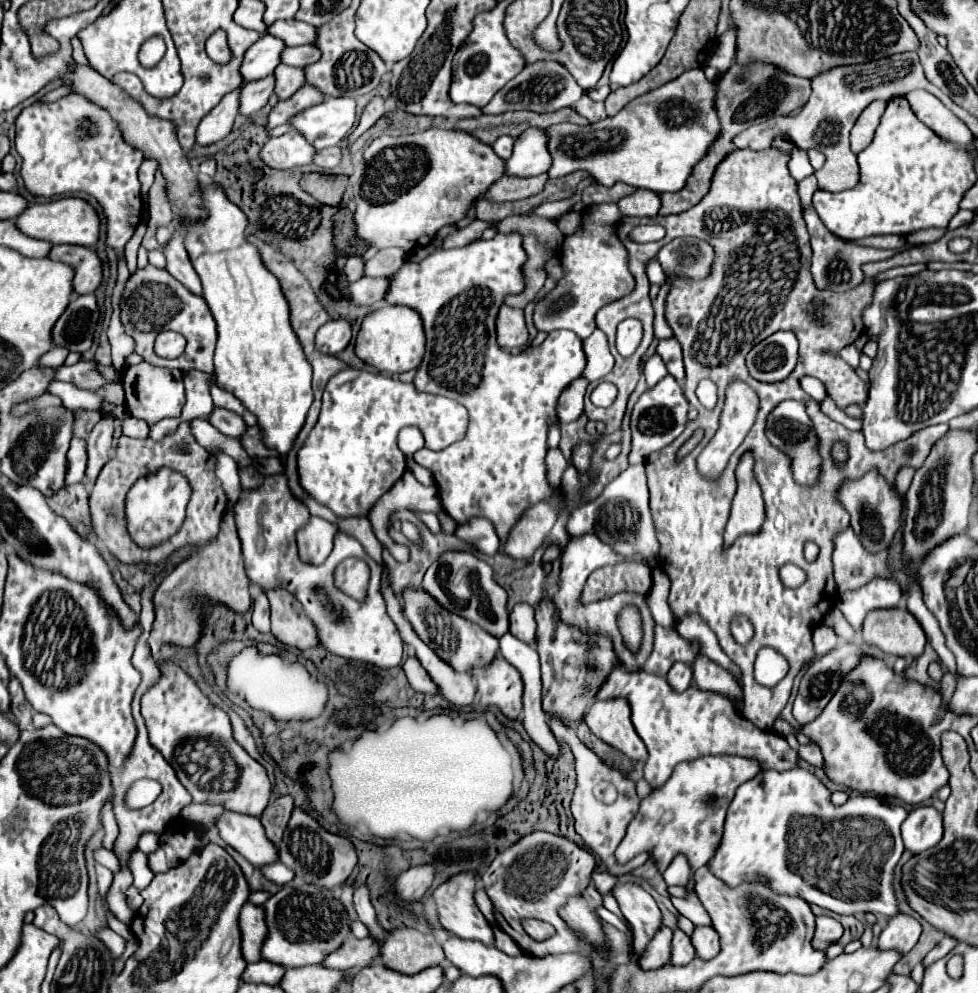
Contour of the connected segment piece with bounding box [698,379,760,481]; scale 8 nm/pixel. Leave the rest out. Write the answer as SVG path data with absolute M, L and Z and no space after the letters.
M732 379L732 383L726 389L726 405L724 405L724 411L722 411L722 417L720 417L720 429L716 431L712 441L698 455L698 473L704 479L708 479L708 481L718 481L720 479L720 475L724 473L724 469L728 465L730 455L736 451L736 447L744 441L744 437L752 429L752 425L756 421L756 415L758 415L758 407L760 407L760 401L756 397L756 391L750 385Z

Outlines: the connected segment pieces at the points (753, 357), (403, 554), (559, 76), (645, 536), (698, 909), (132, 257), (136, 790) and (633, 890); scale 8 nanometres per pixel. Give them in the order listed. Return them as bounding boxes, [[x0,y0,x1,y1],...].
[[746,331,798,383],[368,471,458,562],[482,61,574,115],[566,463,658,565],[672,877,710,925],[125,210,149,274],[126,779,162,807],[612,885,662,963]]

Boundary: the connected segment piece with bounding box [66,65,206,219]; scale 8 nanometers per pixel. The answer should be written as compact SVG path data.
M76 65L76 69L72 73L66 75L68 83L72 87L74 93L80 93L84 97L88 97L90 101L94 101L96 105L104 107L110 111L112 119L118 121L122 133L124 133L124 139L142 149L146 157L154 157L160 161L160 171L162 175L166 177L168 181L168 191L172 195L172 211L174 211L174 217L180 219L180 217L190 217L190 219L202 219L206 213L200 209L200 191L198 191L198 175L192 171L188 159L186 159L186 153L180 149L180 143L176 139L176 125L172 125L172 121L164 121L160 117L152 117L150 113L144 113L144 107L138 103L138 101L132 101L132 97L128 97L128 93L124 93L124 89L120 89L118 85L114 85L112 81L108 81L106 77L102 77L98 71L94 71L92 67L82 67L82 65Z

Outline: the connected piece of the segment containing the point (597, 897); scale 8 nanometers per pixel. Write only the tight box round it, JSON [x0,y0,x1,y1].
[560,885,610,967]

